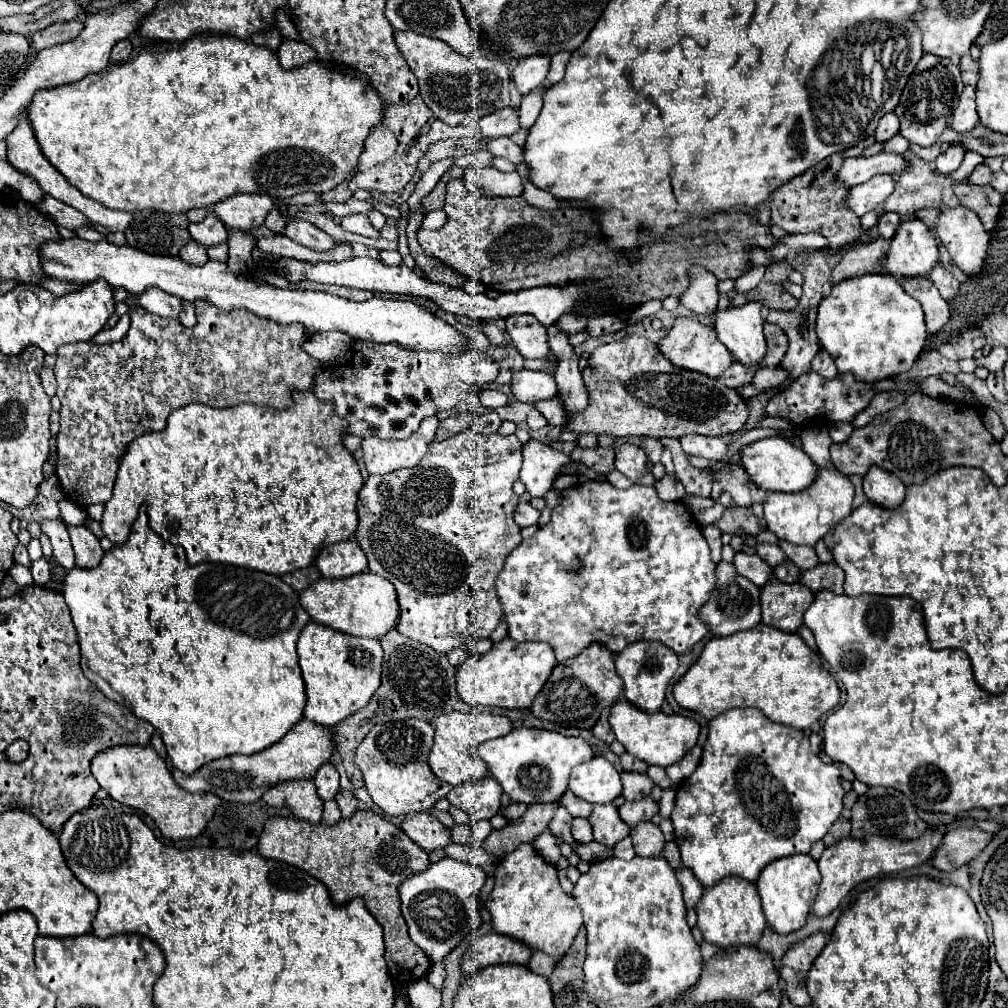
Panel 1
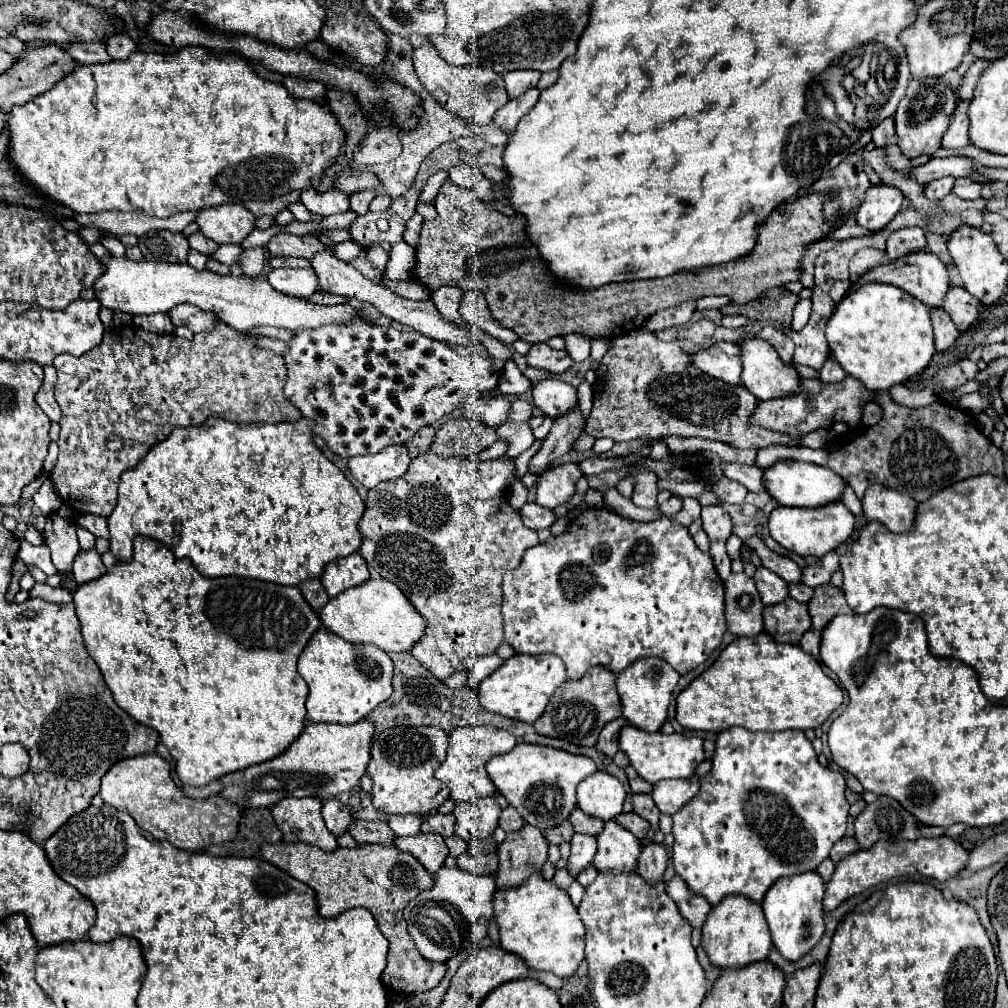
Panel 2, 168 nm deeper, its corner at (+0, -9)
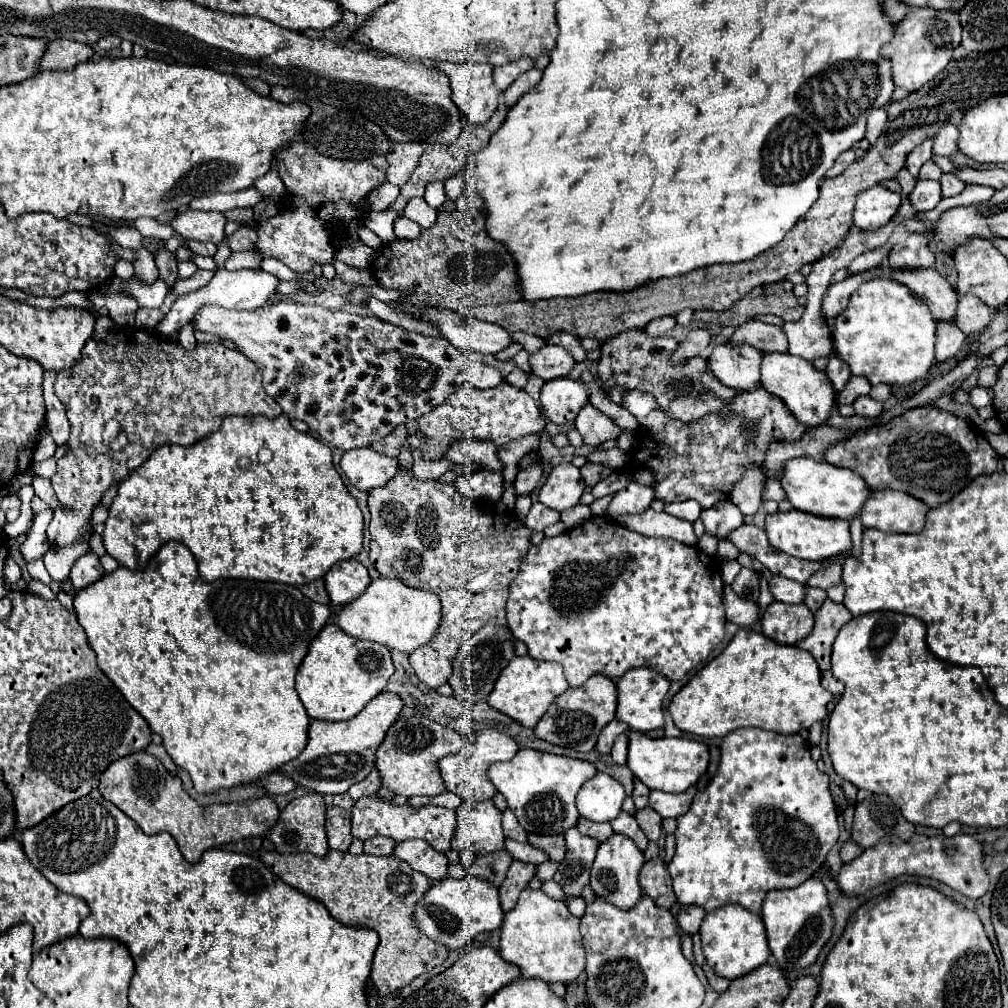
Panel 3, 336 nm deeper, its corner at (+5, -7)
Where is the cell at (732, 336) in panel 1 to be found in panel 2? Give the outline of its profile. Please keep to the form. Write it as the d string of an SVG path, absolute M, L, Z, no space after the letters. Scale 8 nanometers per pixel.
M744 337L740 341L740 349L742 349L742 365L744 365L742 385L758 399L776 399L776 397L786 397L804 391L794 363L782 363L778 353L760 337Z

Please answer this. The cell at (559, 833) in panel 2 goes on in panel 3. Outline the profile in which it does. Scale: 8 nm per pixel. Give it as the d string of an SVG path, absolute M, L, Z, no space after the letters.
M529 835L533 847L543 849L551 861L561 861L565 855L565 837L563 835Z

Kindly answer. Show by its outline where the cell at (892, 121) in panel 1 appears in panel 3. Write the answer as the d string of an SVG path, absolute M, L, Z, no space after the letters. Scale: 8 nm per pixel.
M877 109L877 111L871 111L869 113L869 119L867 119L867 139L869 143L875 143L877 137L881 135L883 127L885 127L885 121L887 121L887 113L885 109Z

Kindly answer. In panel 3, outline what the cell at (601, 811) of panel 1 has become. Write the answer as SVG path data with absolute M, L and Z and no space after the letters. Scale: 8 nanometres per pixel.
M613 833L605 843L599 845L597 849L597 857L595 863L591 867L591 881L589 885L593 887L593 891L601 897L605 897L609 903L621 907L621 909L629 909L637 903L637 899L641 897L641 887L639 887L639 869L645 863L643 851L627 837L627 835L617 835Z

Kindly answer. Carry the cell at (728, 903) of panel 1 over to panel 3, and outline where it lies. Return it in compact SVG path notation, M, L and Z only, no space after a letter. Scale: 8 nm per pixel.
M733 903L719 907L717 911L709 911L701 923L699 933L701 933L703 953L707 963L713 967L717 975L727 979L737 979L747 971L757 969L759 965L767 963L767 957L771 955L767 947L765 925L761 915L745 911L745 907L737 907Z

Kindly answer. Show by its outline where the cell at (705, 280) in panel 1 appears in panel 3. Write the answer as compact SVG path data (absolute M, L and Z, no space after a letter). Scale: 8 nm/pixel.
M697 327L697 329L691 329L687 339L683 343L679 343L679 349L677 353L673 355L673 363L681 363L689 357L695 357L699 355L711 341L711 331L705 329L705 327Z

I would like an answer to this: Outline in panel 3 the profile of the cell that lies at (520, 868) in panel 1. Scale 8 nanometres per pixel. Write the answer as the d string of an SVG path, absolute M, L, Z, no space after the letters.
M541 889L521 891L513 911L505 913L501 925L499 953L521 969L523 977L537 977L547 983L571 983L585 969L585 951L579 935L579 919L573 917L565 901L555 901Z

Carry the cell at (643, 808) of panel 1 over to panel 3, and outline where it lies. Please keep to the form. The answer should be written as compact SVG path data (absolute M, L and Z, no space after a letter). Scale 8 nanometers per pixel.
M621 811L621 815L611 821L611 827L613 827L615 833L623 833L623 835L631 837L631 839L635 841L635 845L641 847L641 851L645 851L645 847L647 847L647 837L645 837L643 831L639 829L639 825L637 825L637 821L635 821L633 815Z

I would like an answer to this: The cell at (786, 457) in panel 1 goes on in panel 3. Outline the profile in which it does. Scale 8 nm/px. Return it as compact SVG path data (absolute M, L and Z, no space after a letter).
M793 459L785 463L785 471L781 473L779 481L789 503L795 509L811 513L811 515L823 515L823 517L851 519L859 515L863 501L871 493L871 489L855 471L839 469L825 461L813 461L813 459Z

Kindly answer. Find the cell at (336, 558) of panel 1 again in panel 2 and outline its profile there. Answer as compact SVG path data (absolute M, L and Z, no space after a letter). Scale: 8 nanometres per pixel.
M352 553L350 557L344 557L344 559L338 559L330 565L326 565L326 569L320 577L330 599L350 587L362 585L368 579L370 579L370 573L368 573L366 561L362 559L360 553Z

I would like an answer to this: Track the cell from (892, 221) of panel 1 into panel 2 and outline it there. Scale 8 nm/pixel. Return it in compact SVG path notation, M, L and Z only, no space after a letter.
M906 227L898 229L888 237L888 247L886 255L894 261L898 257L904 257L908 253L918 253L928 247L926 243L926 233L920 227Z

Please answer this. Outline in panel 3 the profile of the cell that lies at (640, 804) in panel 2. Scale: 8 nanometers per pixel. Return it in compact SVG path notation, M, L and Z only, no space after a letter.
M645 807L635 813L635 819L643 829L643 833L647 835L647 839L657 841L661 837L661 817L657 815L657 811L653 811L651 807Z

